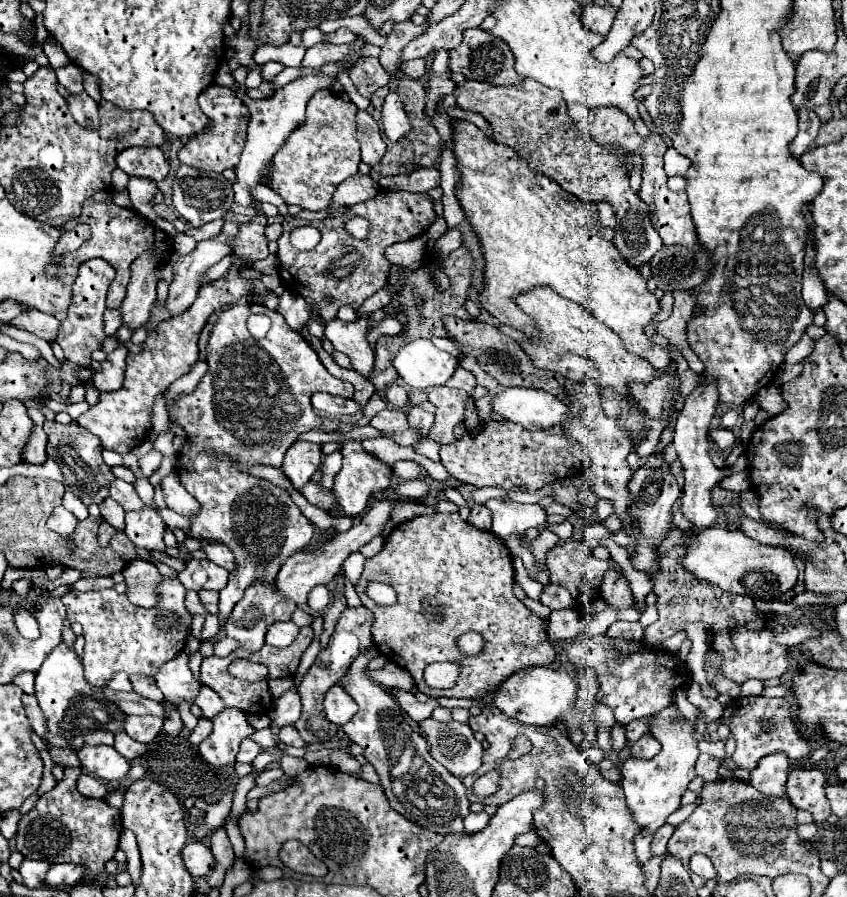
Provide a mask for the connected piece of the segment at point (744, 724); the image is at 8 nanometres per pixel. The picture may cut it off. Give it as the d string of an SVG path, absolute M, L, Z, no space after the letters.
M736 697L732 699L720 717L720 723L730 727L730 733L736 741L736 753L732 755L732 761L736 767L752 771L758 761L772 753L786 753L788 759L802 759L810 753L812 741L806 741L792 719L792 705L788 705L786 699L766 699L766 697Z

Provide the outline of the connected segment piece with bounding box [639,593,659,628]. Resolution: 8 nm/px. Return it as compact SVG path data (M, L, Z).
M650 593L646 597L646 611L641 614L639 622L646 628L655 621L655 617L659 617L656 609L656 593Z

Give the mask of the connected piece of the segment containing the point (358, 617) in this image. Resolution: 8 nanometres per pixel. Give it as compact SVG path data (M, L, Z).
M358 607L358 609L344 609L338 623L336 623L336 629L330 637L330 643L324 651L318 653L314 665L308 669L308 673L302 677L302 683L298 687L298 693L302 695L302 717L294 723L294 727L300 731L302 739L306 743L320 743L320 739L316 735L312 735L308 729L306 729L306 721L314 715L318 717L324 717L324 711L322 711L322 699L324 699L324 693L336 685L340 681L340 677L346 673L346 669L350 667L350 663L362 653L362 649L368 649L372 645L372 635L370 635L370 625L374 621L374 615L370 609L366 607Z

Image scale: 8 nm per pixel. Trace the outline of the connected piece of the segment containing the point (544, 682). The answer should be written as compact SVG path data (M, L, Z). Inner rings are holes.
M534 667L520 669L520 673L512 673L512 677L504 679L494 691L494 705L508 717L518 719L526 725L554 725L556 719L562 719L570 705L576 701L578 685L574 677L564 671L556 671L550 667Z

